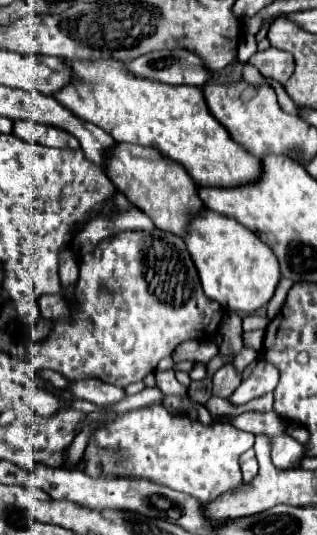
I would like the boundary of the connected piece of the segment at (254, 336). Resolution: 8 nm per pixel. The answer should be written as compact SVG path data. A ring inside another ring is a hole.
M258 329L258 331L250 331L250 333L244 333L244 345L256 349L258 353L262 351L262 341L264 341L264 331L262 331L262 329Z

